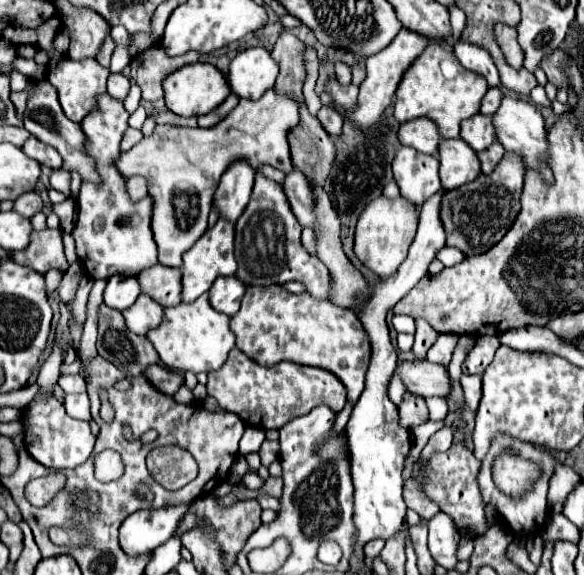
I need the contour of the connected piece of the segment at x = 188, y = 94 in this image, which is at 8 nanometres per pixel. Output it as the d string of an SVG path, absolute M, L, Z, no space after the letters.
M192 63L192 65L184 65L180 69L176 69L174 73L170 73L164 83L164 101L166 107L182 117L200 117L206 115L210 111L214 111L228 95L230 95L230 87L224 79L224 75L210 63Z

